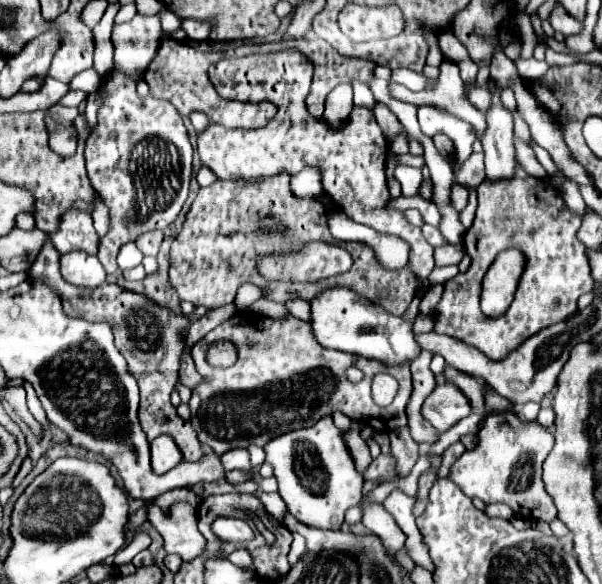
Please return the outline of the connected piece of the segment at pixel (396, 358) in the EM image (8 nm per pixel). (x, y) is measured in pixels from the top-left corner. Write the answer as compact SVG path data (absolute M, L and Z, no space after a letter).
M334 288L324 290L312 302L312 330L320 346L342 350L348 354L358 354L370 360L378 360L386 366L398 366L412 362L422 348L414 340L412 334L412 320L396 318L390 312L382 310L378 304L370 302L368 298L358 296L352 290Z

